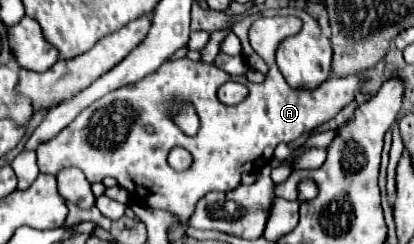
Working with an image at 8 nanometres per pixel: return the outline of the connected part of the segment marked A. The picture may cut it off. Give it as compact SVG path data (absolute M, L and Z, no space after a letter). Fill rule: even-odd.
M261 17L251 25L249 29L250 44L269 65L269 71L267 71L263 83L249 83L249 79L245 75L231 77L229 73L221 71L213 63L191 61L191 59L183 57L183 59L169 59L167 63L163 63L159 67L159 71L143 77L139 83L125 85L121 89L115 89L115 91L103 95L101 99L97 99L89 107L85 107L59 135L55 135L51 141L39 145L39 149L37 149L39 171L57 175L59 171L63 171L67 167L77 167L85 173L85 177L91 183L103 181L105 177L115 177L119 181L119 185L125 191L129 191L131 201L143 203L153 209L167 209L167 211L175 213L177 217L181 217L181 223L185 223L201 197L205 197L209 191L227 193L227 191L237 189L237 185L241 183L241 173L245 173L245 171L257 173L263 165L267 165L271 161L273 149L279 143L291 143L291 141L299 139L303 133L311 133L317 127L321 127L323 123L331 121L363 89L367 77L359 77L359 75L329 77L321 87L317 87L313 91L297 91L287 85L287 81L283 79L283 75L279 73L279 69L275 65L275 51L283 39L299 33L301 25L303 23L299 17ZM233 79L249 87L249 97L239 105L227 107L221 101L217 101L217 89L223 83L233 81ZM185 101L189 101L195 107L195 111L201 119L199 131L193 137L185 135L173 121L173 113ZM179 145L185 147L193 155L191 169L183 171L183 173L173 171L167 163L169 151Z

